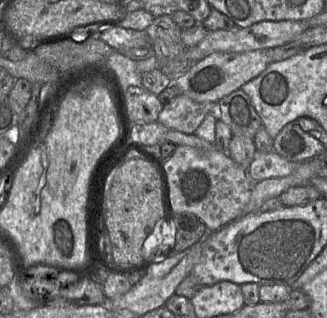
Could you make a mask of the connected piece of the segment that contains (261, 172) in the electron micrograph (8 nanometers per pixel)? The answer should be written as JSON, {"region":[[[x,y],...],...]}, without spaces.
{"region":[[[256,151],[255,156],[246,170],[253,182],[260,182],[275,177],[290,175],[301,162],[289,161],[275,151]]]}

